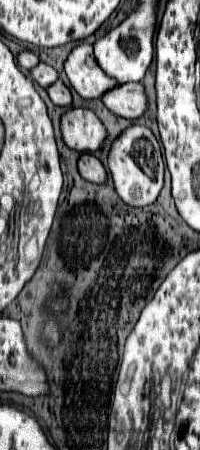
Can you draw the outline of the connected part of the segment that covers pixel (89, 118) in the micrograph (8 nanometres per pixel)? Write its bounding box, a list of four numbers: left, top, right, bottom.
[62,108,108,152]

